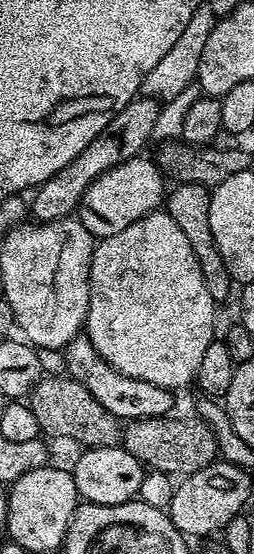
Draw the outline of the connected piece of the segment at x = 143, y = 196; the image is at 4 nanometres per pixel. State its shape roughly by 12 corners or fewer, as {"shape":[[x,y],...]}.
{"shape":[[140,154],[87,187],[77,219],[102,238],[156,211],[165,177]]}

